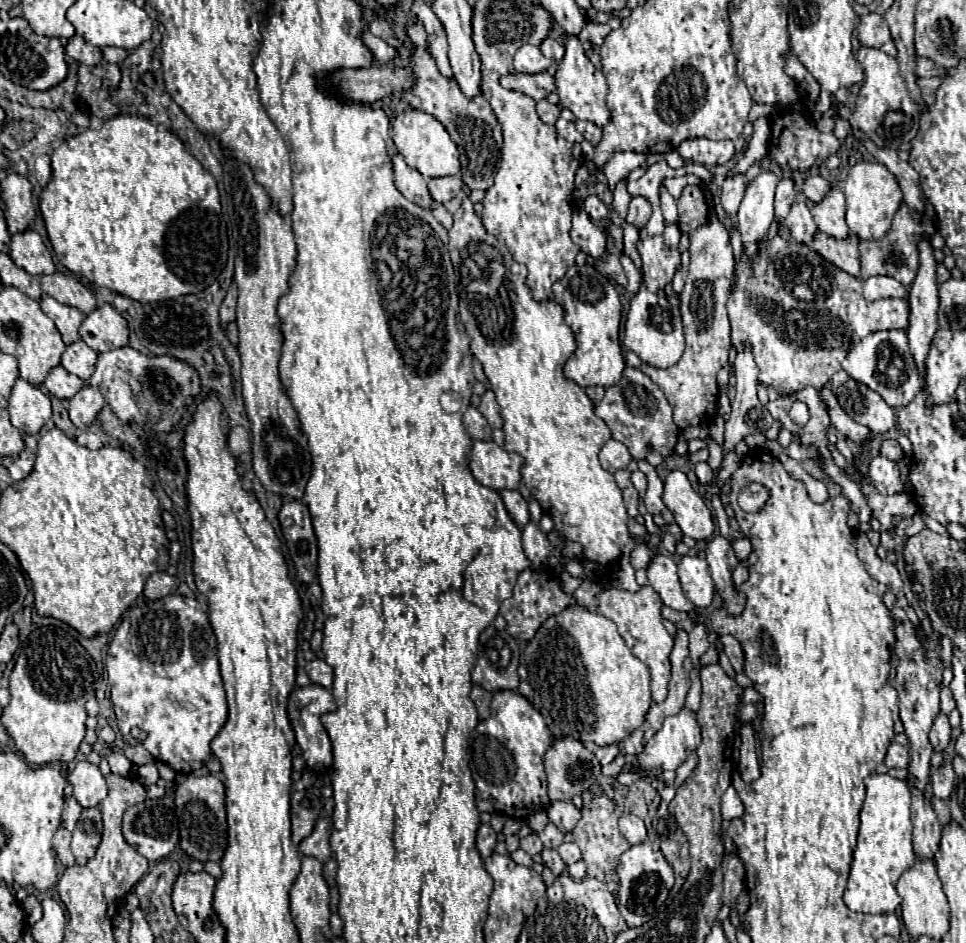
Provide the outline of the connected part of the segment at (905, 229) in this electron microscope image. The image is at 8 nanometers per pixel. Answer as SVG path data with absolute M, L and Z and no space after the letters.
M903 203L899 207L899 211L893 217L893 227L891 231L877 241L859 241L859 251L861 251L861 279L869 279L875 275L887 275L897 279L899 283L903 283L905 287L909 287L917 275L919 269L919 251L917 251L917 243L921 239L923 233L933 235L935 227L931 223L931 219L927 219L925 215L921 215L921 219L915 217L915 213Z

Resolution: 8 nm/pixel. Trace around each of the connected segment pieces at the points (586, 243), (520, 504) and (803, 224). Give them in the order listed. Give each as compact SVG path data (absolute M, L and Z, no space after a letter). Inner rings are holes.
M577 207L573 213L573 227L569 231L573 243L583 251L585 255L591 255L593 259L601 257L605 253L605 233L587 217L583 207Z
M507 489L501 491L501 497L503 497L505 509L507 509L507 513L511 515L511 519L515 521L515 525L517 525L519 529L523 529L523 527L529 523L527 501L521 497L519 491L507 491Z
M803 201L793 203L789 217L787 217L787 227L791 233L791 239L795 239L795 243L803 243L803 245L811 245L813 235L817 233L817 225L813 221L813 215L809 211L809 207Z

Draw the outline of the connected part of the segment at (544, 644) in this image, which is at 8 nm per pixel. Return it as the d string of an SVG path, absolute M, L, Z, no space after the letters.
M573 605L563 613L549 617L525 647L525 663L529 669L529 685L535 689L535 693L539 693L543 707L553 717L553 723L561 729L563 735L571 735L583 743L621 743L621 739L629 737L637 727L643 725L651 707L647 665L627 649L625 641L617 633L617 625L611 619L591 613L583 607Z

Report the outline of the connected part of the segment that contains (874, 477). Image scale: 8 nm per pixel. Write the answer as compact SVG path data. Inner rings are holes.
M875 455L869 463L869 481L877 487L881 495L895 495L905 489L901 477L899 477L899 467L895 461L889 461L883 455Z

